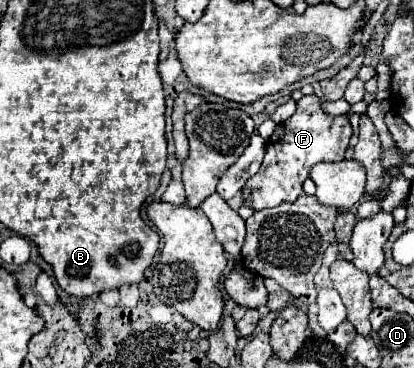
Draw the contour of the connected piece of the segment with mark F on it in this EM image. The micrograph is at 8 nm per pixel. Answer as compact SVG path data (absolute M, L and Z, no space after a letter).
M304 96L302 100L298 100L294 116L276 126L272 138L268 140L260 172L252 176L244 186L244 198L250 200L250 206L254 210L274 208L282 202L294 202L300 196L302 184L308 178L312 166L320 162L344 160L350 136L352 124L348 120L348 114L330 116L320 108L318 96Z

